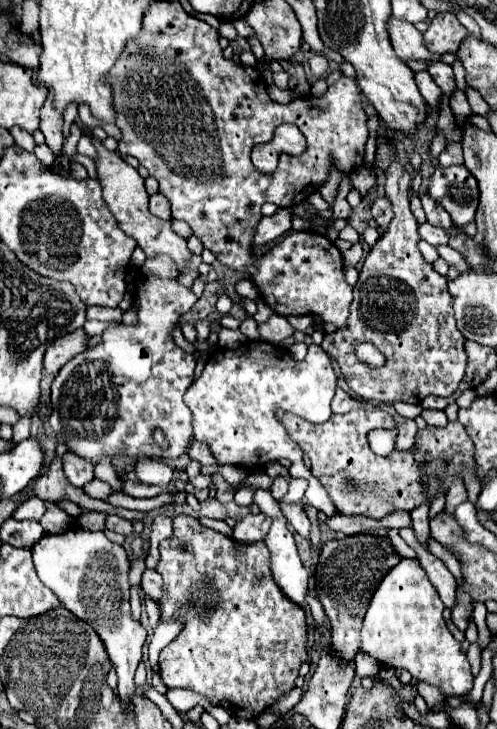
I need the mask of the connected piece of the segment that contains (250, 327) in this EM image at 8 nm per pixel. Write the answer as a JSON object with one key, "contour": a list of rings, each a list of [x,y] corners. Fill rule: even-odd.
{"contour":[[[247,317],[239,327],[240,331],[250,340],[260,340],[260,335],[257,329],[257,323],[252,317]]]}

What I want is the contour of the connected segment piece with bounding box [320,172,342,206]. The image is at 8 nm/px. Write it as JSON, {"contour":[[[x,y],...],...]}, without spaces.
{"contour":[[[332,172],[332,174],[328,176],[328,180],[326,180],[326,182],[322,184],[322,188],[320,188],[322,198],[328,200],[330,206],[334,206],[334,200],[336,200],[336,194],[338,194],[338,184],[340,184],[340,180],[342,180],[340,172]]]}

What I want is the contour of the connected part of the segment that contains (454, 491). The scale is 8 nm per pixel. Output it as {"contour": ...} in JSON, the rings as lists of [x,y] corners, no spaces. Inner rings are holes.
{"contour":[[[456,479],[446,494],[446,503],[444,511],[446,513],[454,512],[456,506],[468,500],[468,493],[465,489],[463,480]]]}

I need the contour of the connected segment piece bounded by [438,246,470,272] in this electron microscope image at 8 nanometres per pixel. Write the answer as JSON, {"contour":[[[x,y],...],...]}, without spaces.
{"contour":[[[450,246],[438,248],[438,254],[440,254],[440,258],[444,258],[450,266],[454,266],[458,272],[468,272],[468,270],[470,270],[470,266],[466,264],[464,256],[462,256],[460,252],[456,252],[454,248],[450,248]]]}

